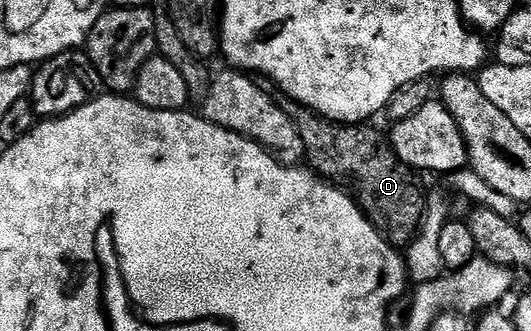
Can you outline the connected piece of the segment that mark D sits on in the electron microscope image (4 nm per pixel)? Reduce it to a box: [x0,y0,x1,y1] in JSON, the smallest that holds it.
[278,95,426,249]

